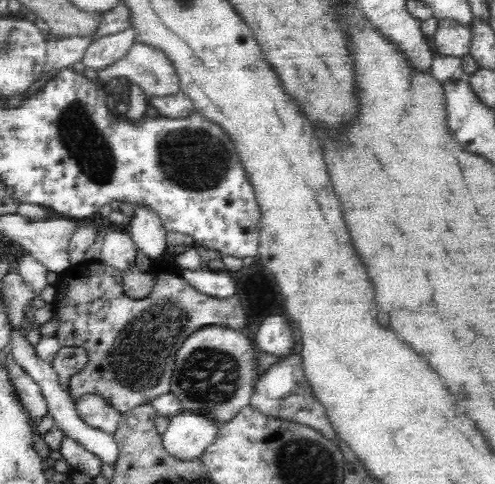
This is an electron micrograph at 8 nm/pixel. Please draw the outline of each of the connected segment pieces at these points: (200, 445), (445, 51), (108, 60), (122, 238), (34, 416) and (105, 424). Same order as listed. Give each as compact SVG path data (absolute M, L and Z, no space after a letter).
M182 410L170 419L166 432L161 434L163 447L178 460L199 459L222 425L218 420Z
M449 19L439 21L438 31L434 36L434 44L436 44L438 54L462 58L470 54L471 42L470 28Z
M130 26L126 30L94 41L87 48L81 61L85 68L101 71L103 68L118 62L134 43L135 29Z
M108 225L108 232L102 242L100 262L120 270L124 275L136 267L137 247L129 233Z
M6 353L3 360L10 381L14 384L19 401L23 404L29 419L38 422L44 415L49 414L47 400L42 394L41 388L29 376L21 365L13 359L12 353Z
M83 393L75 402L80 418L88 425L113 435L121 419L119 413L109 401L95 393Z

